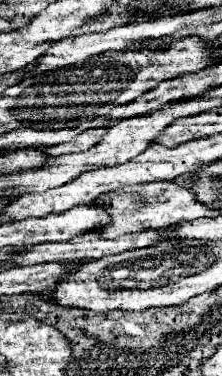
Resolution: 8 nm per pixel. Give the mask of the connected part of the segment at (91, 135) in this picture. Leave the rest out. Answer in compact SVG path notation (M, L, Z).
M87 129L83 131L79 137L67 141L67 143L59 143L59 145L53 145L53 147L37 147L53 157L57 155L63 155L63 153L75 153L75 151L87 151L91 145L95 147L95 143L101 141L101 137L105 135L107 129Z

